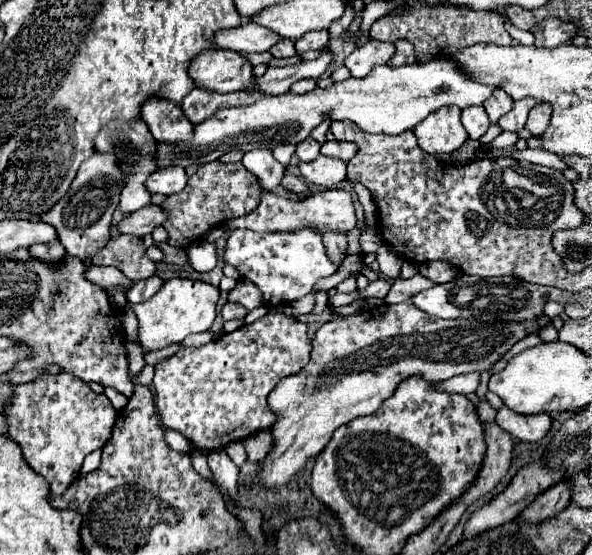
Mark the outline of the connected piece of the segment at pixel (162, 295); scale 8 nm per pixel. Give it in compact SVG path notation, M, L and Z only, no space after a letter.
M170 278L148 302L128 304L140 322L140 344L144 350L158 350L172 342L182 342L194 332L204 332L216 318L216 304L220 300L220 288L188 278Z

